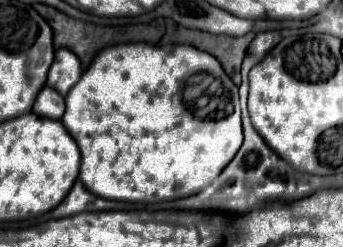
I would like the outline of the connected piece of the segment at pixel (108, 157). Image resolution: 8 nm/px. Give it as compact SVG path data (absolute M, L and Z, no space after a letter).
M132 42L132 44L116 44L116 46L108 46L108 48L100 50L98 56L88 66L88 70L78 80L78 86L74 86L74 90L70 90L70 94L66 96L66 112L62 116L62 122L64 122L66 130L72 134L72 138L76 140L80 154L82 154L80 180L92 194L106 198L106 200L152 204L152 202L164 202L164 200L192 196L198 190L202 190L202 186L208 186L216 178L216 174L226 168L230 158L234 158L234 154L242 146L238 86L228 78L228 74L222 70L220 62L212 54L206 54L204 50L198 50L198 48L186 46L186 44L156 46L156 44L146 44L146 42Z

